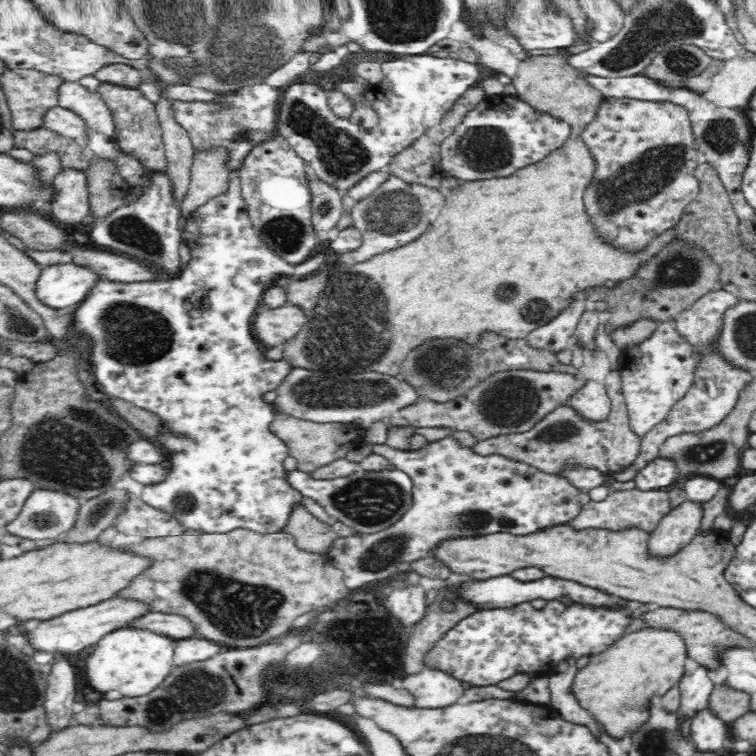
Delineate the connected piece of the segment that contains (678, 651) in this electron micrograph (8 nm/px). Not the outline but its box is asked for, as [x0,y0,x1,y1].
[571,629,687,738]

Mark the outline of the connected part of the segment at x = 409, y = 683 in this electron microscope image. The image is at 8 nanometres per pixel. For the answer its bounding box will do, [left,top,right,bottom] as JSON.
[398,671,465,709]

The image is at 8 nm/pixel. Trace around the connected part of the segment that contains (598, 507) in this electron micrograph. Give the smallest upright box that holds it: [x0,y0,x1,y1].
[568,487,672,534]

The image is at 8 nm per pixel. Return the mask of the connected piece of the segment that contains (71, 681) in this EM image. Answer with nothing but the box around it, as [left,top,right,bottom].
[44,658,81,729]

